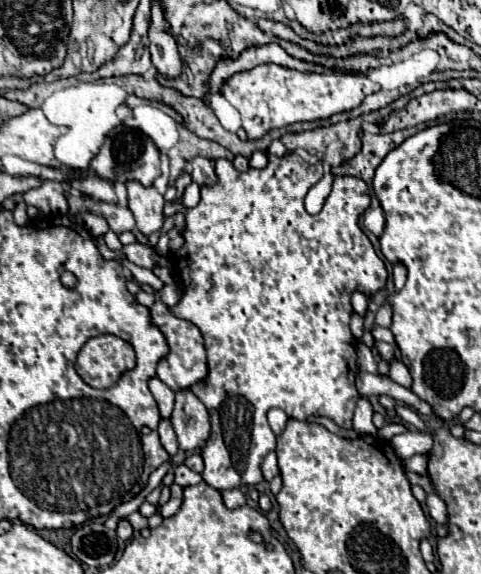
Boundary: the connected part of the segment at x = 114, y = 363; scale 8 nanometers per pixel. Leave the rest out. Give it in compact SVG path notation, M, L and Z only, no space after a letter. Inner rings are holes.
M115 336L91 338L79 352L75 368L79 376L93 388L111 388L123 372L136 365L133 346Z

